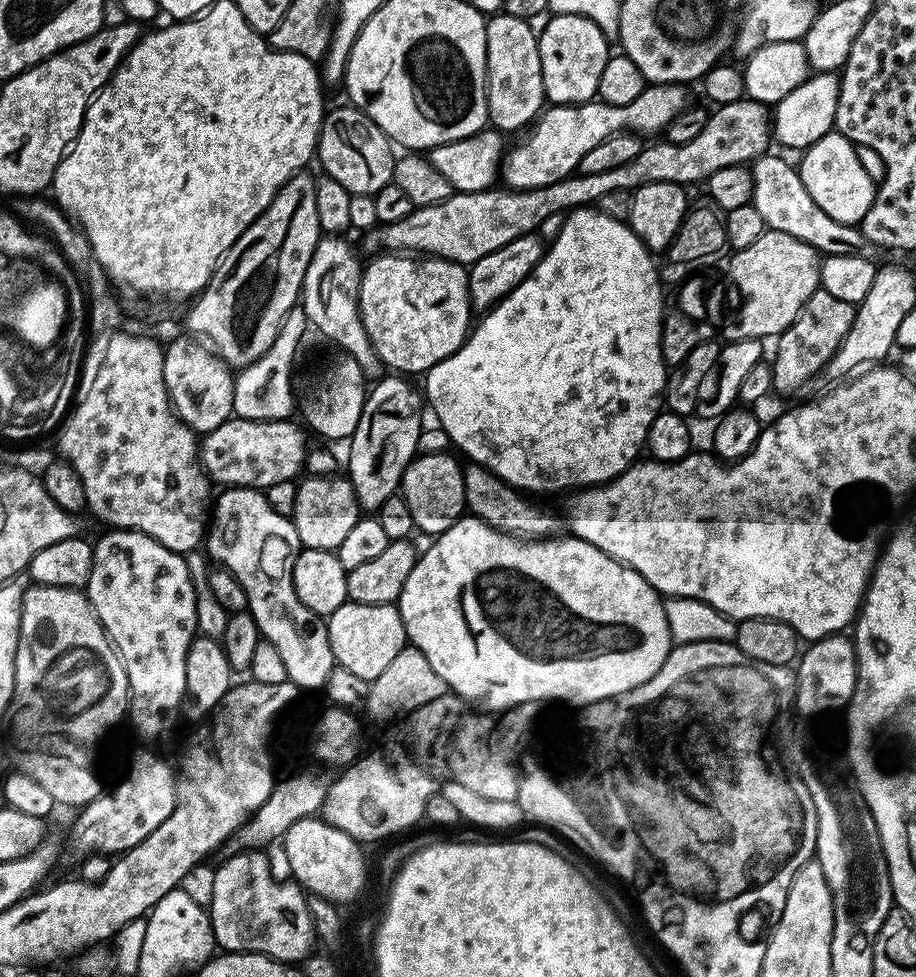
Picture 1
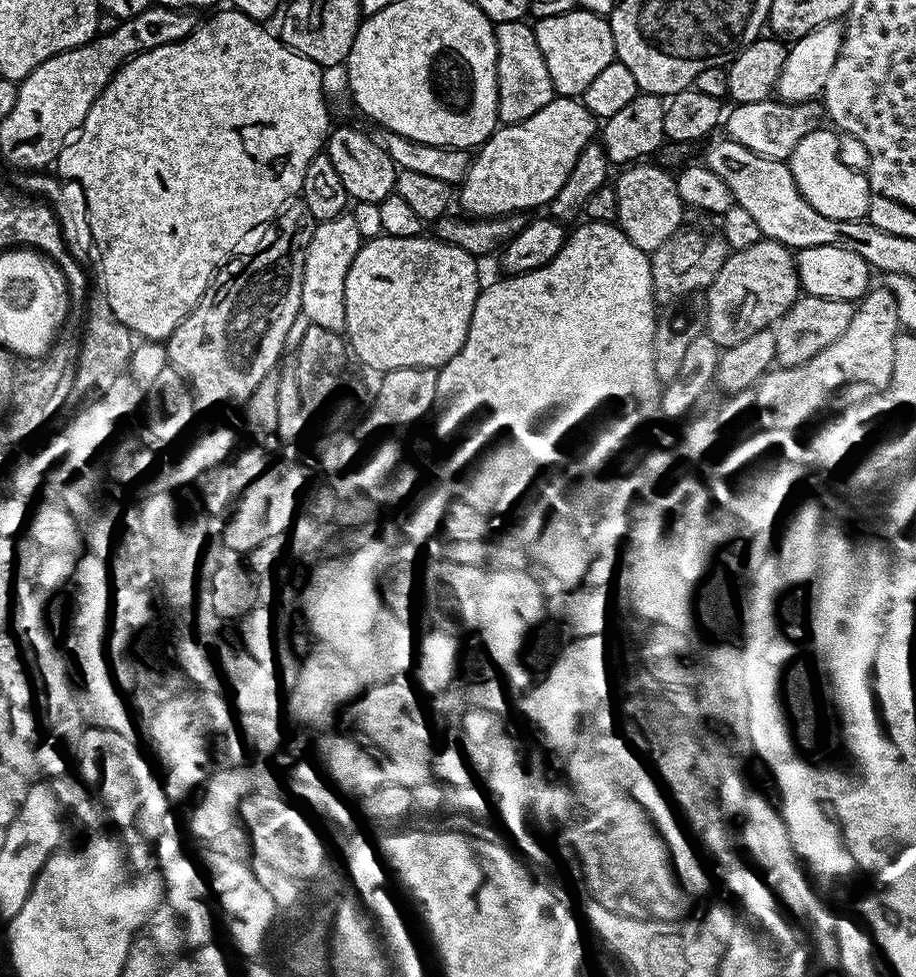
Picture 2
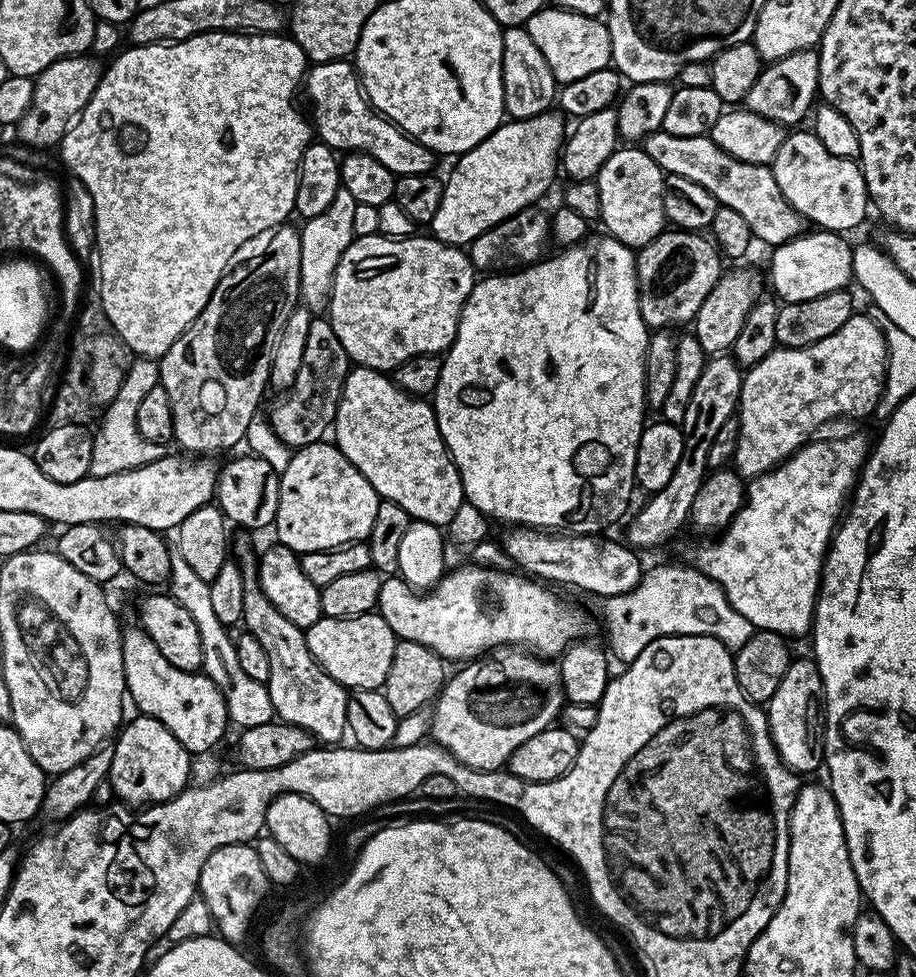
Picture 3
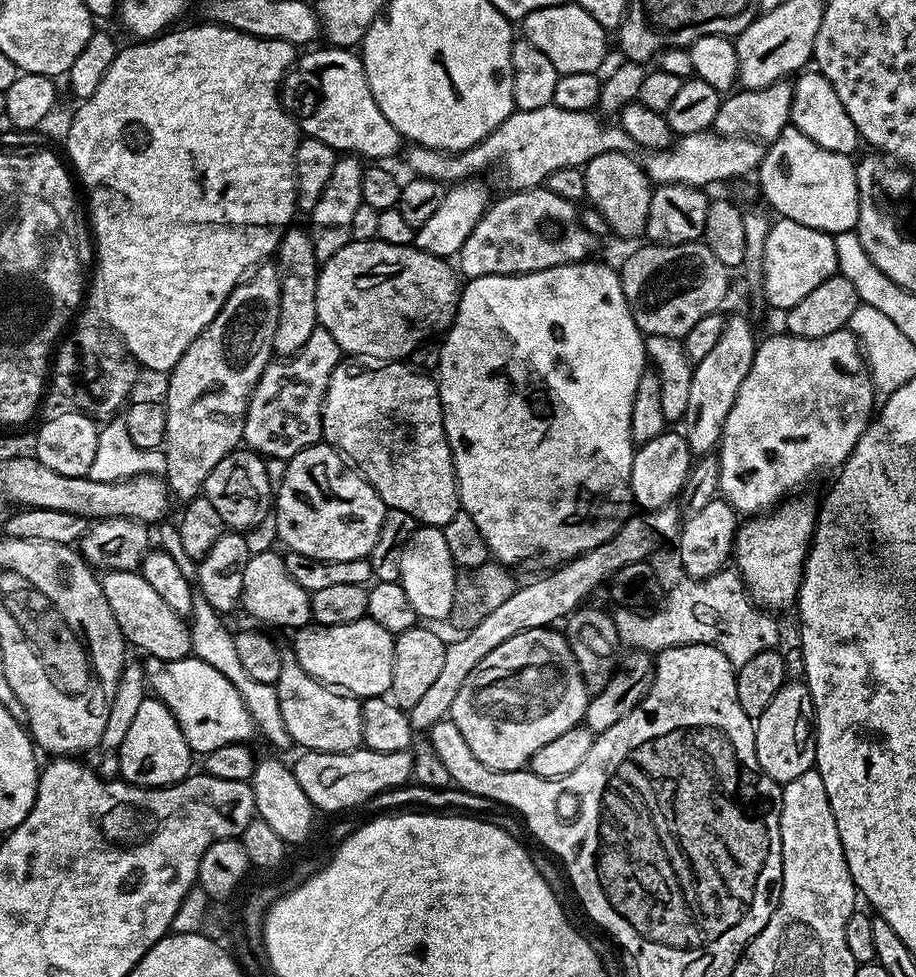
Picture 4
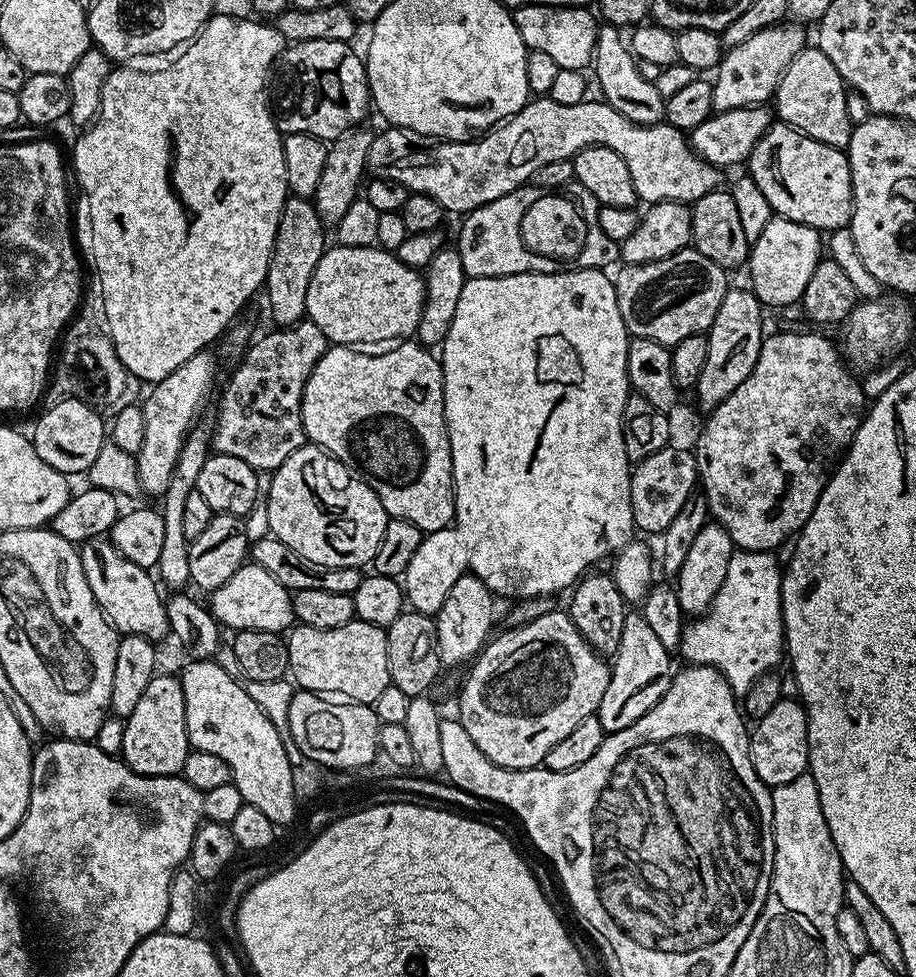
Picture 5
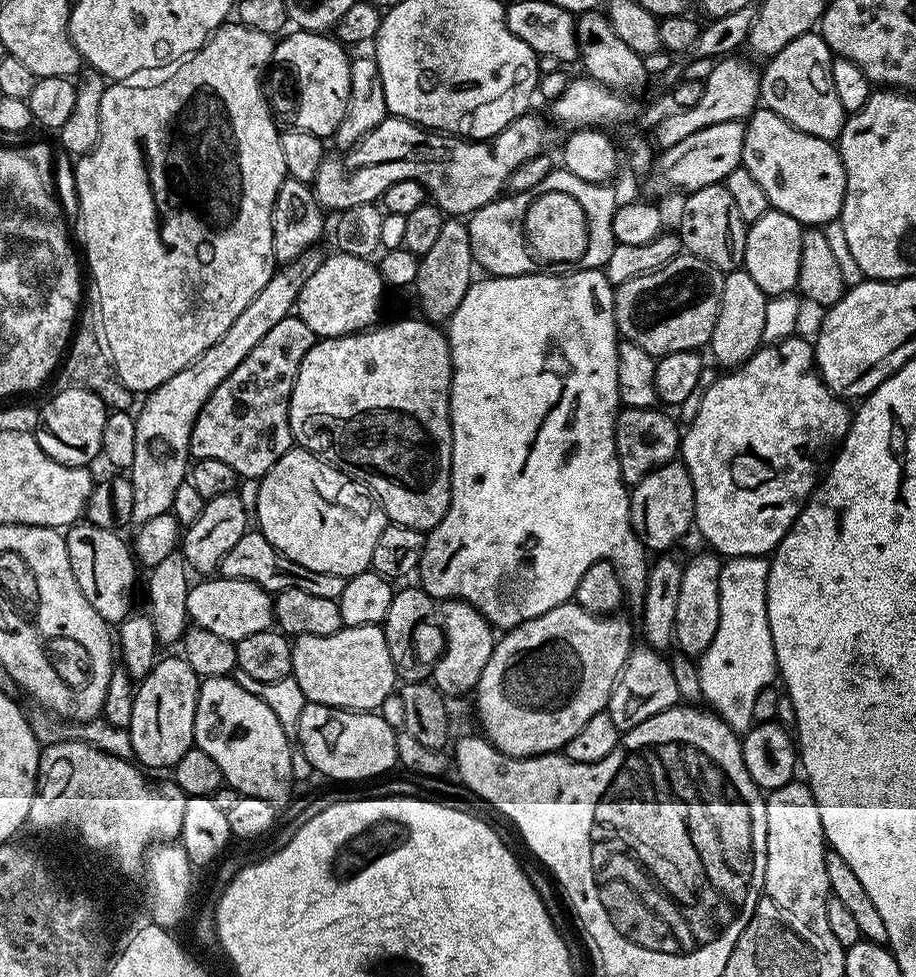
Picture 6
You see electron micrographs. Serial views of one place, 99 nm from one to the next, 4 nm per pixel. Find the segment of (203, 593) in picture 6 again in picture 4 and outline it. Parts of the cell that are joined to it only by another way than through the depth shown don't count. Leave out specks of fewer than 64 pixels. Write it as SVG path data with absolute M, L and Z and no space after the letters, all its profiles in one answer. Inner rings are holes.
M276 550L249 555L242 574L240 604L254 619L261 620L256 621L261 625L273 624L276 628L299 630L307 628L312 620L310 594L305 588L298 586L294 578L290 578L284 565L284 557Z

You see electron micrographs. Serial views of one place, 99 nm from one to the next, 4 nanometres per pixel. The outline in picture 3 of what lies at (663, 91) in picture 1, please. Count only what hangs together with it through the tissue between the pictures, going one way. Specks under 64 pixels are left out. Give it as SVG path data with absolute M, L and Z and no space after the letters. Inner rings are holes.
M549 110L525 120L509 119L495 128L485 140L478 142L478 146L474 146L469 152L461 152L453 163L457 164L453 166L452 173L444 180L442 202L430 225L431 235L443 244L468 246L474 238L478 238L478 234L486 234L486 230L498 226L498 222L540 202L536 200L547 194L548 187L555 182L556 172L558 174L561 167L561 149L566 139L564 121L565 117L556 110Z

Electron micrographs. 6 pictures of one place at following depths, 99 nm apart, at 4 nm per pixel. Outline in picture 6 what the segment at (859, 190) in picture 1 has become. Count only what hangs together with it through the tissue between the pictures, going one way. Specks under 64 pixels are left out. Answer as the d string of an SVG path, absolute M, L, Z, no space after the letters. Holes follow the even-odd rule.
M765 106L757 107L744 125L742 142L742 167L754 174L758 186L766 190L769 205L775 211L790 214L801 226L823 226L839 217L846 194L846 170L842 166L840 149L830 141L814 137L793 128L792 124L774 110Z

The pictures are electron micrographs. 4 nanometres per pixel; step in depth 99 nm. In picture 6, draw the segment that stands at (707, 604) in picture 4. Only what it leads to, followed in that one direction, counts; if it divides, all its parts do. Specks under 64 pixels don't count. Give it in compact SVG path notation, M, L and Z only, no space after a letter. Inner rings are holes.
M734 556L723 561L720 569L720 617L714 642L698 658L702 700L709 709L722 717L738 734L748 732L754 726L754 702L758 694L769 687L778 676L774 638L770 634L768 617L768 566L769 561L762 556Z

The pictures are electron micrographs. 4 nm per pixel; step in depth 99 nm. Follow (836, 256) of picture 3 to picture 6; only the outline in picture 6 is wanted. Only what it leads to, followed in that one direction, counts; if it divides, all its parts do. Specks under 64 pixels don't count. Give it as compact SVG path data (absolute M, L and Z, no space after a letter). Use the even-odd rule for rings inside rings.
M770 210L762 214L762 218L751 221L747 225L748 237L744 251L743 271L758 282L764 295L787 296L796 288L798 270L802 262L802 242L804 241L804 228L790 214Z

